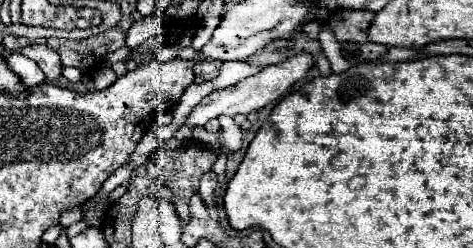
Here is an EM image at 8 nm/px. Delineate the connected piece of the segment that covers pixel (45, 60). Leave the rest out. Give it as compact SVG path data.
M29 45L21 50L17 50L19 54L35 60L39 64L39 68L45 72L47 80L55 80L61 76L61 60L59 60L59 54L55 54L55 50L51 50L47 45Z

